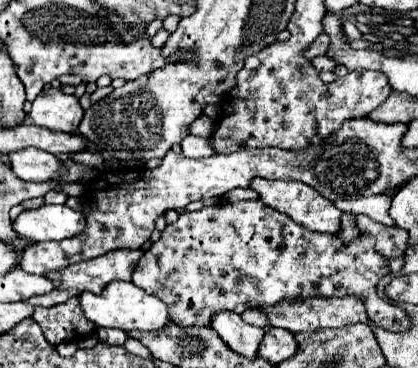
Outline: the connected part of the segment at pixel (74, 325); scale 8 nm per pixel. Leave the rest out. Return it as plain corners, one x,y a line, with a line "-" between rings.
70,298
64,304
52,308
36,306
32,318
42,326
44,336
52,346
60,342
76,342
80,338
88,338
98,330
96,324
86,320
78,298

